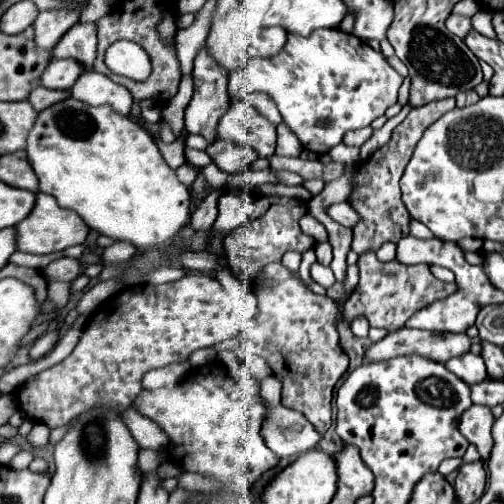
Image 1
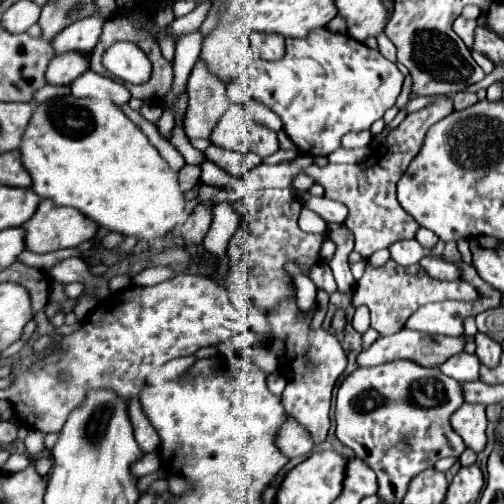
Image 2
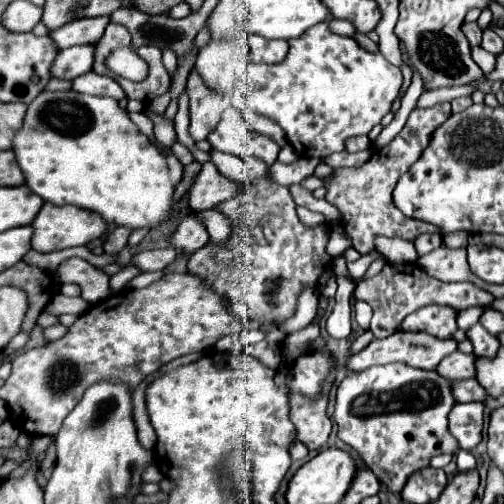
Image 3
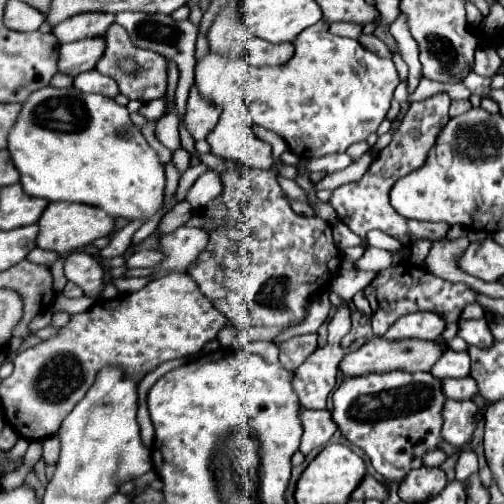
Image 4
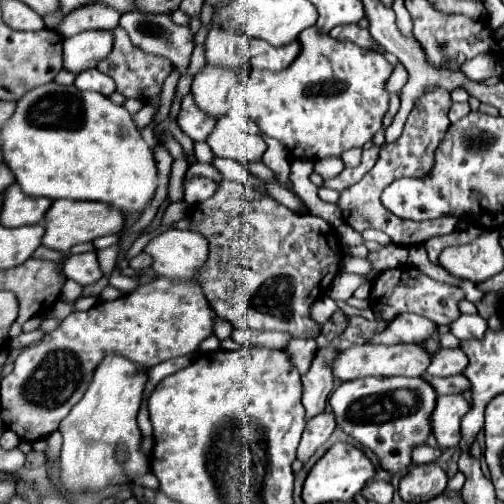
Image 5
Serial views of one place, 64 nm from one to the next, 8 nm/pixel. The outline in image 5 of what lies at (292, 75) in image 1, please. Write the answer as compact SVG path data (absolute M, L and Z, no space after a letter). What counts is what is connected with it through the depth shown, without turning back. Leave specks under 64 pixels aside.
M316 26L300 32L298 42L300 56L292 62L292 66L280 72L252 70L250 76L244 80L246 108L250 118L264 134L280 140L296 158L322 160L330 156L340 156L350 148L364 146L382 128L382 118L388 112L390 102L390 92L386 90L386 84L394 72L394 66L382 54L374 50L362 50L348 40L336 40L328 34L322 34Z

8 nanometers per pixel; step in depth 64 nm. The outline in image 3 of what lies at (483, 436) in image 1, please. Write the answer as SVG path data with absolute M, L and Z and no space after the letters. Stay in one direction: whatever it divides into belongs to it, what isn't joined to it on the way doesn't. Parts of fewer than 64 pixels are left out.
M482 402L456 404L448 420L450 420L450 432L456 436L460 448L472 450L482 442L482 428L484 428L484 404Z

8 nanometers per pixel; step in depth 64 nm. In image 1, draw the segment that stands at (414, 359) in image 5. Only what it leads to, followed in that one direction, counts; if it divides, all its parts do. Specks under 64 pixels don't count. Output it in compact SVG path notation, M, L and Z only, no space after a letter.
M400 328L390 332L380 342L372 344L366 350L366 360L388 360L406 354L430 356L430 360L450 360L454 356L462 356L470 352L470 338L460 332L430 332L430 330L414 330L414 328Z

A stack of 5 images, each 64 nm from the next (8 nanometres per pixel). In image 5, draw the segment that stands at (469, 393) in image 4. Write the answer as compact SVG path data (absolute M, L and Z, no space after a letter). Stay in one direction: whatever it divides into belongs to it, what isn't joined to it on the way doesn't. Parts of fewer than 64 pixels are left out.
M426 374L424 378L432 380L432 386L436 388L436 392L440 396L444 396L444 394L458 396L458 394L468 394L470 392L470 380L464 374L460 374L460 376L448 376L448 378L430 378Z

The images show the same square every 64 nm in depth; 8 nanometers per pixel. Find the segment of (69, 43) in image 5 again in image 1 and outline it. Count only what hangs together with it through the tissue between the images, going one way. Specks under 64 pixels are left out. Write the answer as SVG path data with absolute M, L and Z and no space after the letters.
M52 58L40 76L40 84L50 90L70 90L80 78L82 70L76 60L56 60Z

